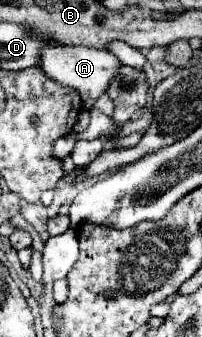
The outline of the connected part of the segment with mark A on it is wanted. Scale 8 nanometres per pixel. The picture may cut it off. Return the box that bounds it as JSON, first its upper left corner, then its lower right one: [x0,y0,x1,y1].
[40,46,122,110]

